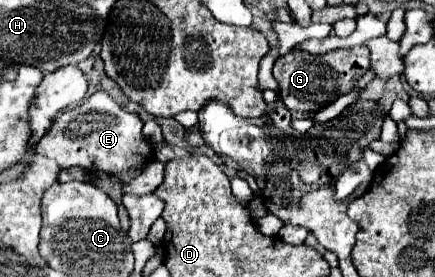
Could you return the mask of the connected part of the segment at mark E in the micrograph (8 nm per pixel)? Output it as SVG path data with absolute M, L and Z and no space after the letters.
M97 91L83 105L59 115L51 131L35 145L35 153L55 159L61 169L81 167L89 171L101 171L119 177L123 183L129 183L129 171L153 159L153 147L149 141L145 141L141 127L143 121L137 115L125 111L107 93Z

